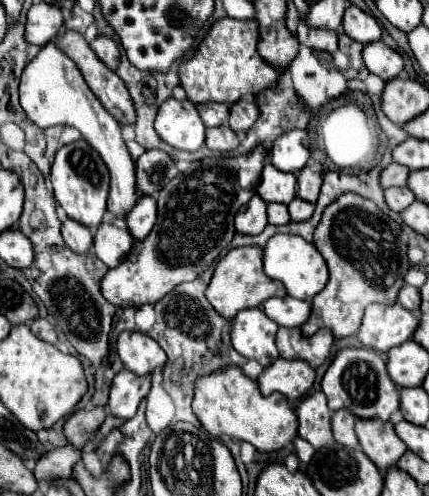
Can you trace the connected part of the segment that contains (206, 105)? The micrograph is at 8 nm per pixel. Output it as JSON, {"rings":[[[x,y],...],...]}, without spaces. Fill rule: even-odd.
{"rings":[[[225,17],[213,23],[211,31],[201,41],[193,59],[183,61],[179,67],[179,79],[183,89],[187,91],[189,101],[197,105],[203,123],[207,127],[215,127],[215,129],[207,129],[207,139],[205,139],[205,145],[213,151],[219,151],[219,153],[233,151],[239,145],[237,135],[243,135],[245,131],[249,131],[259,119],[257,103],[249,101],[245,95],[259,95],[261,91],[269,89],[273,83],[279,81],[279,71],[257,53],[257,43],[259,43],[257,21],[253,19],[239,21],[239,19]],[[225,103],[233,103],[231,115],[229,115],[229,105]],[[227,119],[229,119],[229,127],[221,127],[227,123]]]}

